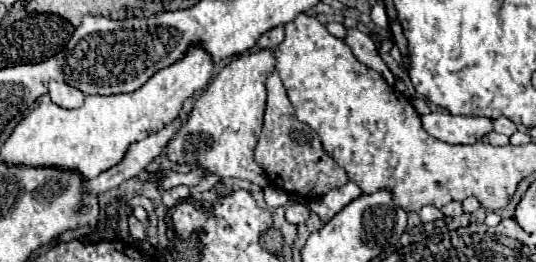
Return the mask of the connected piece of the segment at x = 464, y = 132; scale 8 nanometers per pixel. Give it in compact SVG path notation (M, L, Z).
M433 111L429 115L421 115L423 129L443 141L443 143L459 143L469 145L477 143L489 131L493 131L493 121L485 117L455 117L447 111Z

